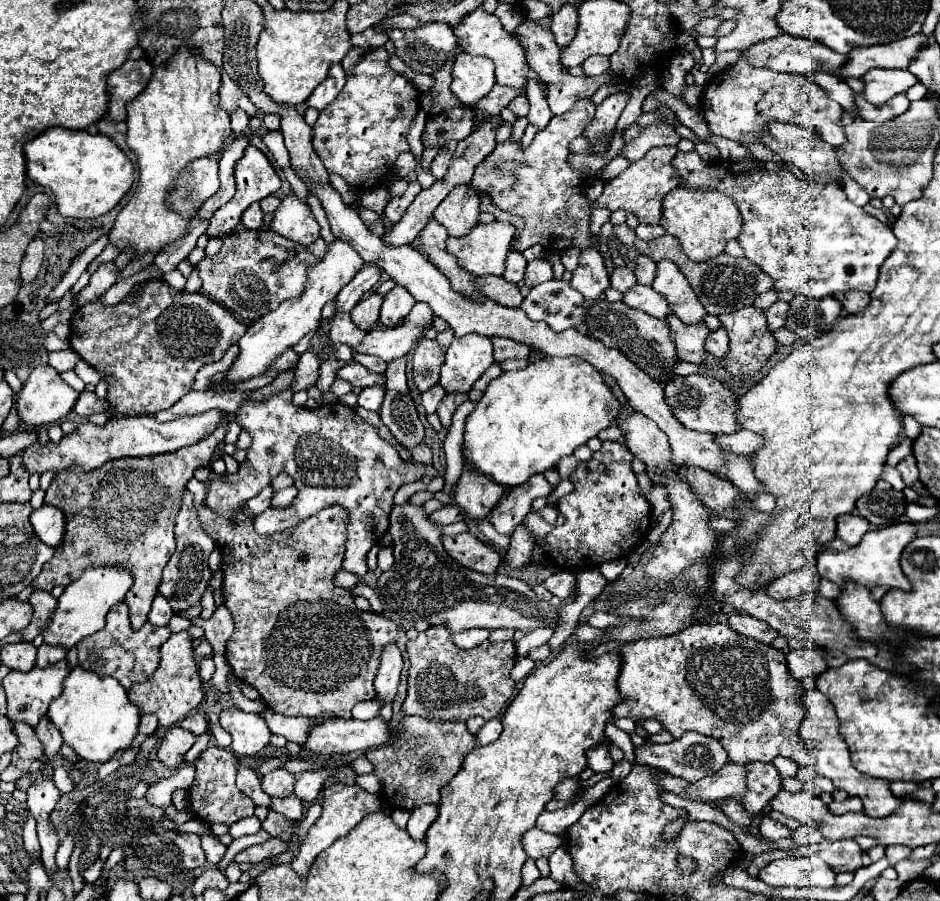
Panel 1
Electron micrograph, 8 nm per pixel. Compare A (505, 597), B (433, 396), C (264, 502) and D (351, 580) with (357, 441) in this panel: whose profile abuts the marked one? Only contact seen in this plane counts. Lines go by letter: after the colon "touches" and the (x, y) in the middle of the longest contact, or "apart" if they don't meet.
A: touches (389, 518)
B: apart
C: touches (256, 495)
D: touches (353, 573)

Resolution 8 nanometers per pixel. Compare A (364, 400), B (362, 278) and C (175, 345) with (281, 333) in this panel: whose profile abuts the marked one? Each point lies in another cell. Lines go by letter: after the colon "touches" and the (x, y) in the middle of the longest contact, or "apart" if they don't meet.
A: apart
B: touches (348, 281)
C: touches (242, 335)

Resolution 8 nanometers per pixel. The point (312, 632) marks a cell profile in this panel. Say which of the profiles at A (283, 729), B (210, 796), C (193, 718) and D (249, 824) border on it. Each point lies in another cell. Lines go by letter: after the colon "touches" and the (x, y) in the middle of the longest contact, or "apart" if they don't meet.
A: touches (301, 715)
B: apart
C: apart
D: apart

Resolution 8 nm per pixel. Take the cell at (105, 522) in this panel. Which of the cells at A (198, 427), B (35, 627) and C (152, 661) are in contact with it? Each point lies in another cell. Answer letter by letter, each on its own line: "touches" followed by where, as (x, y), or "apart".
A: touches (144, 456)
B: touches (42, 589)
C: touches (130, 619)

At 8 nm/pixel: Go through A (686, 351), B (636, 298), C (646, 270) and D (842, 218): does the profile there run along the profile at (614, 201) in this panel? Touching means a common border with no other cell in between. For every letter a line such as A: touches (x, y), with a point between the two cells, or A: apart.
A: apart
B: apart
C: apart
D: touches (674, 169)

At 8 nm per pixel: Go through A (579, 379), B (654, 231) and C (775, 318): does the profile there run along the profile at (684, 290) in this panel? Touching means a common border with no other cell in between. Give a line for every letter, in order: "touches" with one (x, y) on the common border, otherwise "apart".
A: apart
B: apart
C: apart

